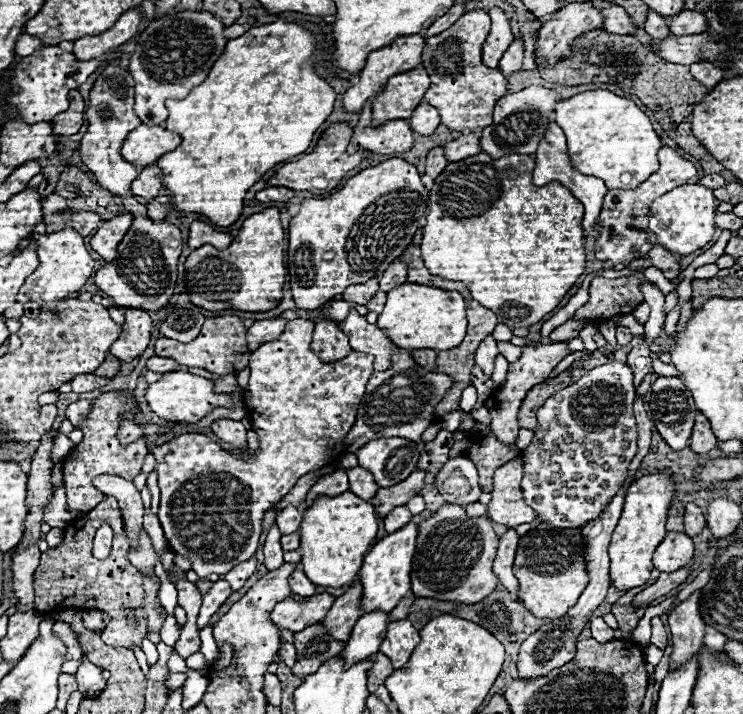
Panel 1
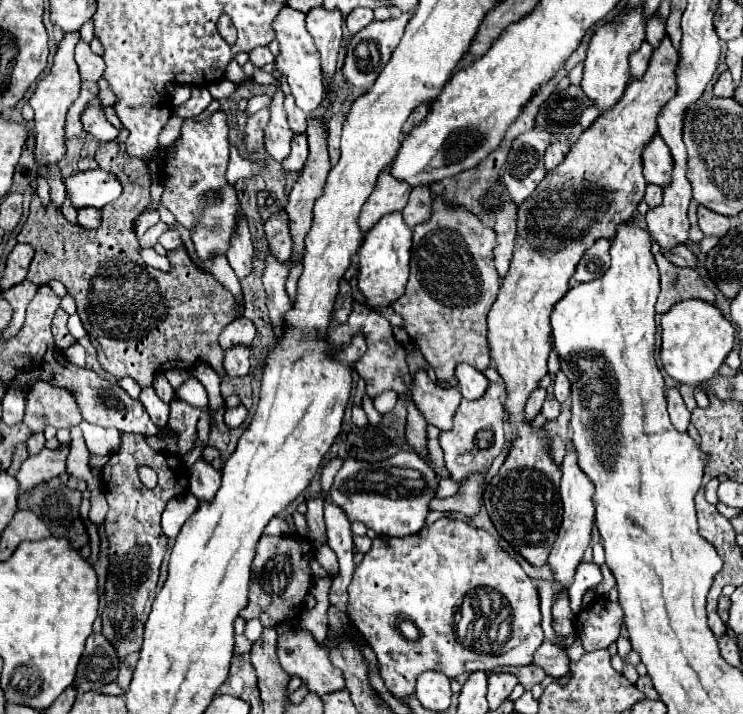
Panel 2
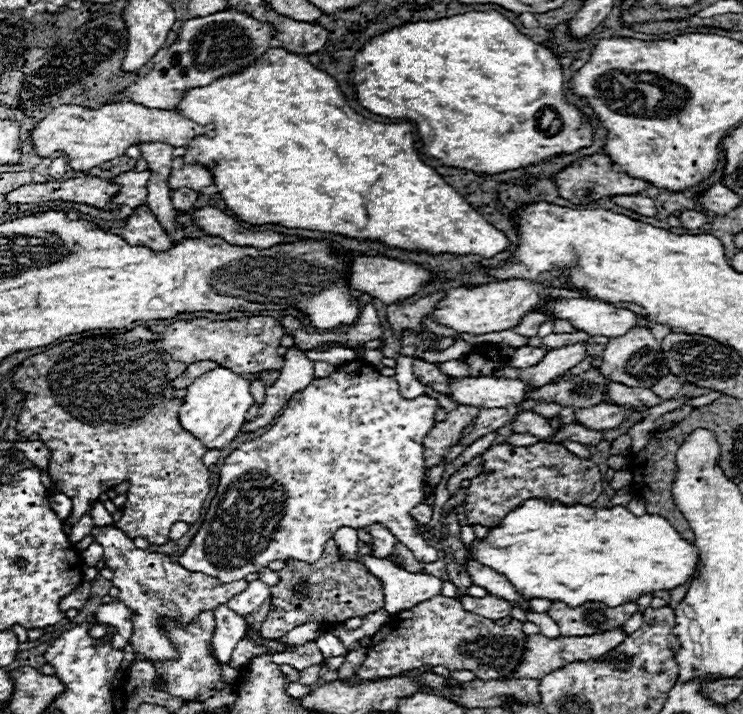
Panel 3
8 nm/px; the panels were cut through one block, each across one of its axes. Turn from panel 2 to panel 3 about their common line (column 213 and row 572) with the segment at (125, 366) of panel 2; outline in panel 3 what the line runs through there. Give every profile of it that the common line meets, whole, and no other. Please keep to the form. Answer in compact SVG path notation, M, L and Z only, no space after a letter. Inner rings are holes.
M330 538L326 542L320 562L308 566L306 562L288 560L282 570L278 570L278 584L270 586L272 608L260 628L262 638L276 640L286 630L292 630L306 622L324 622L336 624L346 622L348 618L362 618L384 608L382 584L376 576L368 574L364 566L350 560L340 560L336 542Z

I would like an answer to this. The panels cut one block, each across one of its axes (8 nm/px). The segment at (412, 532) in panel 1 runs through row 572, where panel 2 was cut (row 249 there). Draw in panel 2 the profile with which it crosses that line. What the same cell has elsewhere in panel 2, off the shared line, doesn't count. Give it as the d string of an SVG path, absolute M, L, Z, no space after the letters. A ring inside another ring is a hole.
M394 212L384 216L364 238L358 256L358 290L364 294L366 308L386 308L394 304L402 294L410 274L410 246L412 230L404 224L402 214Z

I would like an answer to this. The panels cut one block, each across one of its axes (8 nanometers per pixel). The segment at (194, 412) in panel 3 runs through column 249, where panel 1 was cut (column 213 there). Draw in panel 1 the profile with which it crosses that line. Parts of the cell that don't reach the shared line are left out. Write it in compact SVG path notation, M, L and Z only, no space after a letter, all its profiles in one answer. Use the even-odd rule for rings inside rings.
M174 370L174 372L164 374L164 378L160 382L148 386L146 400L148 400L148 406L152 408L152 412L156 412L162 420L196 424L210 410L214 410L218 406L234 408L238 402L244 400L244 392L242 392L242 388L236 388L230 394L224 394L224 392L218 394L218 392L214 392L214 380L202 378L202 376L194 376L194 374L188 374L188 372L182 372L182 370Z

